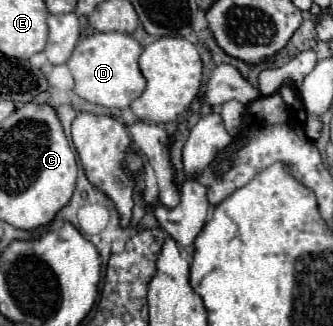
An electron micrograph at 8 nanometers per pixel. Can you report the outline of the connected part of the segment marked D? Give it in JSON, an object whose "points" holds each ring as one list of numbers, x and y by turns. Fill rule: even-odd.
{"points":[[95,32,91,36,81,38,67,62,75,78,75,94,99,106,127,108,143,94,147,84,137,64,141,50,141,44,123,32]]}

